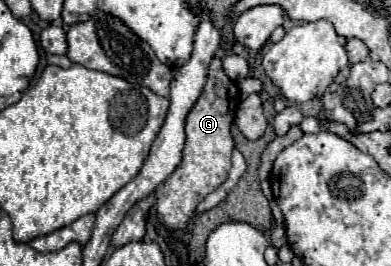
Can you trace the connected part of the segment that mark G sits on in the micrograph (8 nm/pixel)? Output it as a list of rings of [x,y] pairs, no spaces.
[[[212,59],[208,67],[208,81],[196,101],[196,105],[186,115],[186,141],[182,151],[182,161],[176,171],[164,181],[156,201],[157,217],[168,229],[186,229],[196,205],[220,187],[230,171],[230,155],[234,141],[230,135],[230,125],[234,121],[234,111],[238,109],[240,95],[234,81],[230,81],[222,69],[220,59]]]

